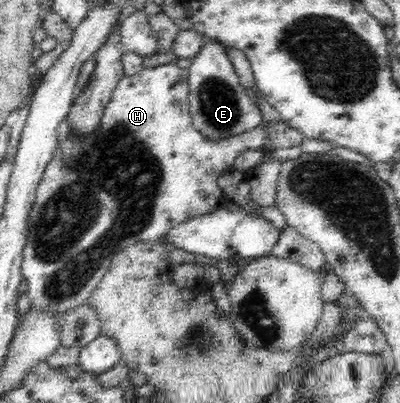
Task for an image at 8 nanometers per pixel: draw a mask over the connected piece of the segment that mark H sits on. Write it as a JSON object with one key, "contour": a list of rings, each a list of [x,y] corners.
{"contour":[[[169,64],[169,65],[160,65],[160,66],[159,66],[159,67],[150,67],[150,69],[145,69],[145,68],[144,68],[144,69],[143,69],[143,70],[142,70],[142,71],[141,71],[141,72],[139,72],[139,73],[137,73],[137,74],[134,74],[134,75],[131,75],[131,76],[126,76],[126,75],[125,75],[125,76],[124,76],[124,77],[122,77],[122,79],[120,79],[120,81],[118,81],[118,83],[117,83],[117,84],[116,84],[116,87],[114,87],[114,91],[112,91],[112,97],[110,97],[110,103],[108,103],[108,105],[106,105],[106,109],[104,109],[104,115],[102,115],[102,121],[100,121],[100,127],[98,127],[98,129],[96,129],[96,131],[92,131],[92,133],[90,133],[90,135],[84,135],[84,137],[82,137],[82,139],[77,139],[77,137],[73,137],[73,135],[71,135],[71,133],[69,133],[69,129],[68,129],[68,124],[67,124],[67,121],[66,121],[66,120],[65,120],[65,119],[64,119],[64,121],[62,121],[62,123],[60,123],[60,127],[58,127],[58,130],[60,130],[60,133],[58,133],[58,147],[56,147],[56,151],[54,151],[54,157],[52,157],[52,161],[50,161],[50,163],[48,163],[48,165],[46,165],[46,169],[44,169],[44,175],[42,175],[42,181],[40,181],[40,183],[38,183],[38,185],[36,185],[36,199],[34,199],[34,205],[32,205],[32,211],[30,211],[30,221],[28,221],[28,222],[30,222],[30,229],[28,229],[28,239],[26,239],[26,245],[24,245],[24,249],[23,249],[23,251],[22,251],[22,253],[23,253],[23,262],[22,262],[22,276],[23,276],[23,279],[24,279],[24,280],[26,280],[26,281],[28,281],[28,290],[27,290],[27,291],[26,291],[26,295],[27,295],[27,296],[28,296],[28,298],[30,298],[30,302],[31,302],[31,308],[32,308],[32,309],[36,309],[36,310],[37,310],[37,311],[51,311],[51,312],[56,312],[56,314],[58,314],[58,315],[60,315],[60,314],[64,314],[64,313],[66,313],[66,312],[69,312],[69,311],[70,311],[70,310],[72,310],[72,309],[75,309],[75,308],[76,308],[76,307],[79,307],[79,306],[80,306],[80,305],[85,305],[85,304],[86,304],[86,303],[87,303],[87,300],[88,300],[88,299],[89,299],[89,298],[90,298],[90,295],[91,295],[91,294],[92,294],[92,291],[94,291],[94,289],[96,289],[96,287],[97,287],[97,286],[98,286],[98,285],[99,285],[99,281],[100,281],[100,280],[102,280],[102,279],[103,279],[103,278],[104,278],[104,275],[105,275],[105,274],[106,274],[106,271],[108,271],[108,269],[109,269],[109,266],[110,266],[110,265],[111,265],[111,262],[112,262],[112,259],[113,259],[113,258],[114,258],[114,257],[115,257],[115,256],[116,256],[116,254],[117,254],[117,253],[118,253],[118,252],[119,252],[119,251],[122,251],[122,250],[123,250],[123,249],[124,249],[124,248],[127,248],[127,247],[130,247],[130,246],[131,246],[131,245],[134,245],[134,244],[135,244],[135,243],[138,243],[138,242],[144,242],[144,243],[148,243],[148,242],[160,242],[160,239],[162,239],[162,235],[164,235],[164,233],[166,233],[166,231],[168,231],[168,229],[172,229],[172,227],[174,227],[174,225],[178,225],[178,224],[180,224],[180,223],[184,223],[184,222],[185,222],[185,221],[188,221],[188,220],[191,220],[191,219],[192,219],[192,218],[193,218],[193,217],[196,217],[196,216],[200,216],[200,215],[204,215],[204,214],[207,214],[207,213],[214,213],[214,212],[215,212],[215,211],[216,211],[216,210],[217,210],[217,209],[220,209],[220,208],[228,208],[228,209],[229,209],[229,210],[232,210],[232,209],[235,209],[235,208],[242,208],[242,210],[245,210],[245,209],[243,209],[243,207],[239,207],[239,205],[236,205],[236,204],[235,204],[235,203],[234,203],[234,202],[233,202],[233,201],[232,201],[232,200],[230,200],[230,199],[229,199],[229,198],[226,198],[226,197],[225,197],[225,195],[224,195],[224,194],[223,194],[223,191],[222,191],[222,190],[221,190],[221,189],[220,189],[220,188],[219,188],[219,185],[218,185],[218,184],[217,184],[217,181],[218,181],[218,180],[219,180],[219,179],[220,179],[220,176],[221,176],[221,175],[222,175],[222,174],[223,174],[223,173],[224,173],[224,172],[227,172],[227,171],[228,171],[228,170],[230,170],[230,169],[232,169],[232,165],[233,165],[233,163],[234,163],[234,162],[235,162],[235,159],[236,159],[236,157],[237,157],[237,156],[238,156],[238,155],[239,155],[239,154],[240,154],[240,153],[242,153],[242,151],[247,151],[247,150],[258,150],[258,151],[262,151],[262,149],[264,149],[264,147],[266,147],[266,143],[268,143],[268,139],[270,139],[270,132],[268,132],[268,130],[266,130],[266,128],[264,128],[264,126],[262,126],[262,124],[260,124],[260,125],[259,125],[259,126],[258,126],[258,127],[255,127],[255,128],[254,128],[254,129],[250,129],[250,131],[246,131],[246,133],[240,133],[240,135],[234,135],[234,136],[232,136],[232,137],[226,137],[226,139],[208,139],[208,138],[207,138],[207,137],[204,137],[204,135],[202,135],[202,134],[201,134],[201,133],[200,133],[200,132],[199,132],[199,131],[198,131],[198,130],[197,130],[197,129],[196,129],[196,128],[195,128],[195,127],[194,127],[194,126],[193,126],[193,123],[192,123],[192,122],[191,122],[191,121],[192,121],[192,118],[191,118],[191,115],[190,115],[190,112],[189,112],[189,103],[188,103],[188,98],[187,98],[187,97],[188,97],[188,94],[189,94],[189,83],[188,83],[188,69],[182,69],[182,67],[178,67],[178,65],[177,65],[177,64],[174,64],[174,65],[173,65],[173,64]]]}

